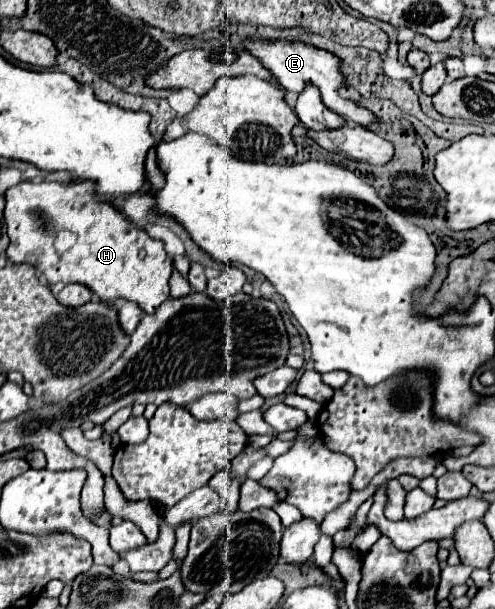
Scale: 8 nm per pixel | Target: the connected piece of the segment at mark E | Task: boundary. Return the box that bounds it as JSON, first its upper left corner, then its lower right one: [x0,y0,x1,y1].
[247,36,377,126]

